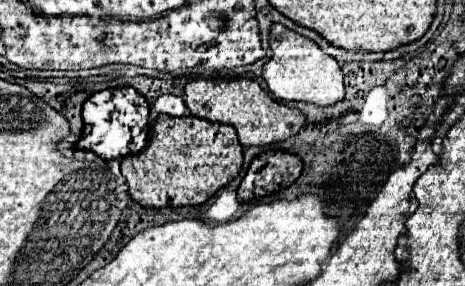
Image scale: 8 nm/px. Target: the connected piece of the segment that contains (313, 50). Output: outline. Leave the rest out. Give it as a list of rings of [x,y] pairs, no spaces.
[[[275,24],[271,30],[271,50],[273,58],[263,66],[263,78],[275,98],[309,102],[317,106],[331,106],[343,100],[343,72],[337,60],[327,56],[315,42],[293,30],[287,30],[283,24]]]

